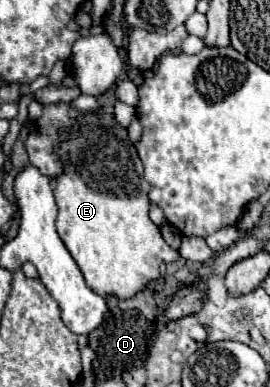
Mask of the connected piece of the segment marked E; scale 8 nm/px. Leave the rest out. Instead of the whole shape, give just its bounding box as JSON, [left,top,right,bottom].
[54,110,180,298]

